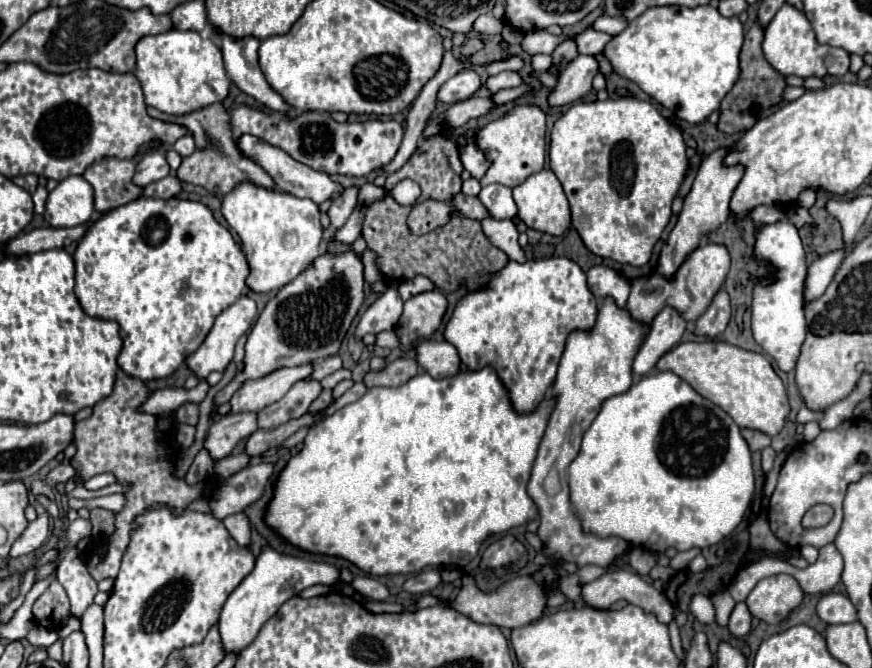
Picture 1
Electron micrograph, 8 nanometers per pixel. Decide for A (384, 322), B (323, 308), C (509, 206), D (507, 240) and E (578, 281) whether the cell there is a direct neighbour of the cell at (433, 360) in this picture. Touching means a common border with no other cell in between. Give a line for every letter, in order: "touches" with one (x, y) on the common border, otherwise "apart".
A: apart
B: apart
C: apart
D: apart
E: touches (455, 349)

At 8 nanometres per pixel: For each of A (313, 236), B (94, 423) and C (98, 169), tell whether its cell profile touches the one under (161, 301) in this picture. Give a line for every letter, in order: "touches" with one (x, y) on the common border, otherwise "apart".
A: touches (247, 263)
B: touches (130, 375)
C: touches (119, 205)

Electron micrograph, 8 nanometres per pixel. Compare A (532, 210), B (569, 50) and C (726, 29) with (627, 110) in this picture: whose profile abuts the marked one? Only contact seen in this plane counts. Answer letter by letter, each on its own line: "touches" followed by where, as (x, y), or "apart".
A: touches (564, 192)
B: apart
C: touches (653, 102)

